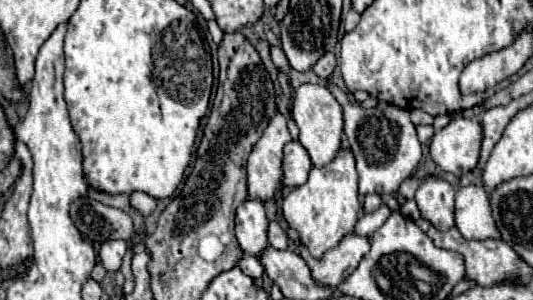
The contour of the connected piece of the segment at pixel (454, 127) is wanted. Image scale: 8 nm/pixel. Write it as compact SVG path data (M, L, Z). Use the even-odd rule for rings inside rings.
M454 116L448 126L434 132L430 156L444 172L464 176L478 164L480 144L482 124L472 118Z

